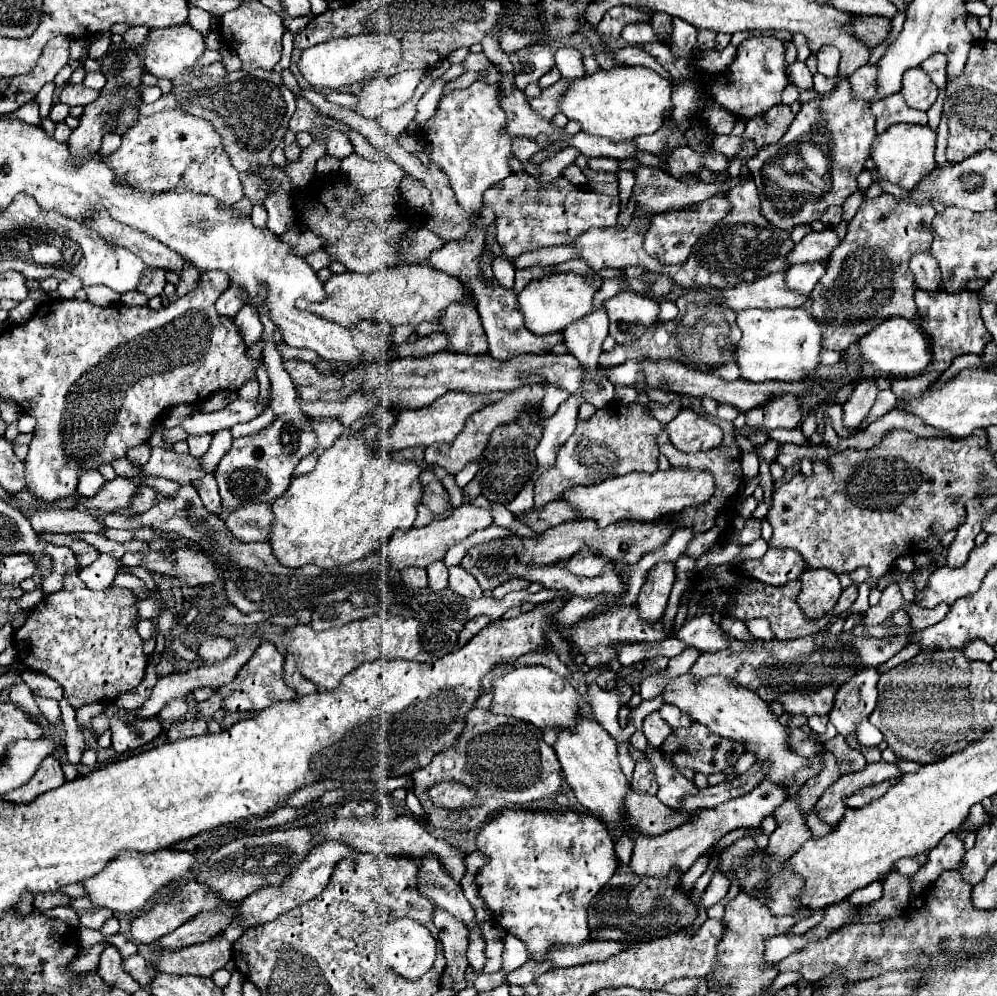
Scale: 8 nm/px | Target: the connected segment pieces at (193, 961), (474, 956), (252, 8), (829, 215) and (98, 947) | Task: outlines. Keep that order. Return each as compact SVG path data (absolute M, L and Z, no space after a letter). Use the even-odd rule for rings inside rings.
M218 935L212 941L188 945L178 951L162 949L158 959L154 961L154 967L156 971L162 973L212 977L212 973L222 969L230 959L232 959L232 943L228 943L224 935Z
M468 927L468 939L470 939L470 945L468 945L466 957L470 961L470 967L474 971L482 971L486 957L484 957L484 939L480 935L480 929L478 927Z
M242 1L238 9L226 13L220 23L222 37L230 49L236 51L236 55L242 61L244 71L254 71L254 69L266 69L272 71L274 65L282 57L282 35L284 35L284 23L278 13L270 11L262 3L248 3Z
M834 205L834 207L828 207L824 211L824 215L820 217L820 221L826 225L826 227L836 227L840 223L840 217L842 217L842 207Z
M102 941L102 943L96 943L88 949L84 949L80 955L78 955L78 961L73 961L69 965L69 970L76 971L76 969L96 969L98 967L98 961L100 961L100 953L104 951L104 947L108 947L110 943Z

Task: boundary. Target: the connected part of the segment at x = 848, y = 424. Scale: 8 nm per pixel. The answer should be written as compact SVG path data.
M860 381L860 385L854 389L852 397L844 403L844 427L848 431L858 429L862 419L868 415L870 407L874 405L878 395L878 387L874 381Z

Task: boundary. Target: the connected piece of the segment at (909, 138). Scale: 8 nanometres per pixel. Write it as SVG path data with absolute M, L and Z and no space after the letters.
M904 123L904 125L892 125L882 135L876 135L870 157L882 179L910 191L916 187L916 183L920 183L924 175L928 175L928 171L932 171L932 167L936 167L934 149L936 149L936 133L930 127Z

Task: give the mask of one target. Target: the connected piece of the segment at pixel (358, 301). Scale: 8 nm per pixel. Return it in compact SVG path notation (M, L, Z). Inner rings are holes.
M400 265L376 273L344 271L340 275L332 275L324 283L324 291L328 295L324 301L310 303L306 299L298 299L296 307L328 321L340 323L342 327L356 327L362 319L384 321L394 327L418 327L422 321L438 323L438 315L442 313L442 309L464 297L462 283L456 277L446 275L442 271L434 271L426 265Z

